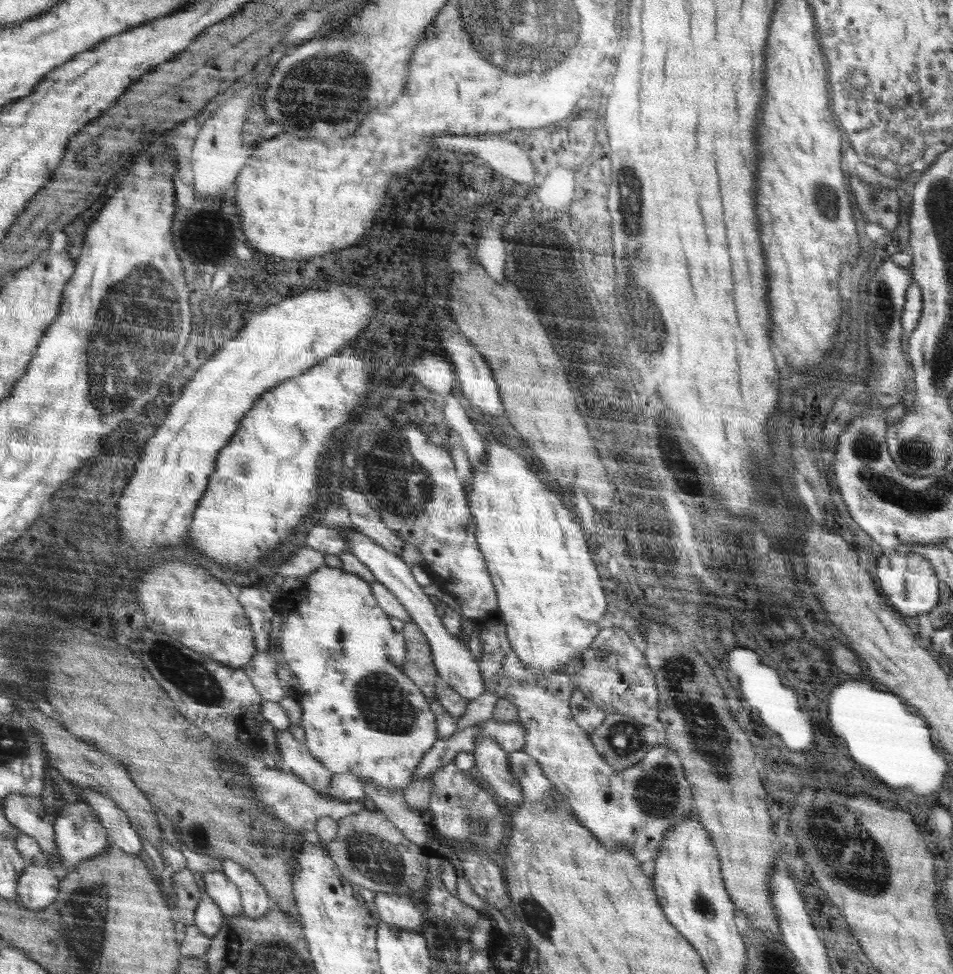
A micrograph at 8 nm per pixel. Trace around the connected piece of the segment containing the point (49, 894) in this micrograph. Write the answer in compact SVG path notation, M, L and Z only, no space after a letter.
M41 853L20 880L18 901L33 914L40 913L55 904L62 882L54 862Z

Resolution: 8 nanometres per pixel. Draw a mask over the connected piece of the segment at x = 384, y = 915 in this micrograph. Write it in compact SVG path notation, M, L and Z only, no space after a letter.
M374 892L374 901L371 907L376 912L380 921L402 930L414 931L421 934L425 930L426 913L422 912L412 898L408 896L394 896Z

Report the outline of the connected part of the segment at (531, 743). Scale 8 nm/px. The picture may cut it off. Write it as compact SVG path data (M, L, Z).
M492 612L486 617L478 617L470 625L468 647L482 671L486 690L493 690L498 699L503 698L517 708L516 721L525 730L524 746L521 750L542 767L546 778L553 782L553 787L570 806L574 816L581 824L588 827L592 834L595 834L600 843L608 848L626 847L626 850L630 850L638 862L655 861L667 830L682 822L686 817L697 815L694 812L691 786L684 776L685 769L680 757L662 737L659 745L655 745L648 751L644 759L636 765L616 771L595 749L590 732L584 730L584 727L574 719L570 703L574 691L570 689L569 669L560 669L549 675L537 675L524 668L524 664L512 650L507 638L507 624L499 612Z

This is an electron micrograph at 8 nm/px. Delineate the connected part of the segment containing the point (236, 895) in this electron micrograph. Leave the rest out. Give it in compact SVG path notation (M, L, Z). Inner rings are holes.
M217 871L202 876L203 886L210 897L222 907L226 916L243 915L243 892L226 873Z

